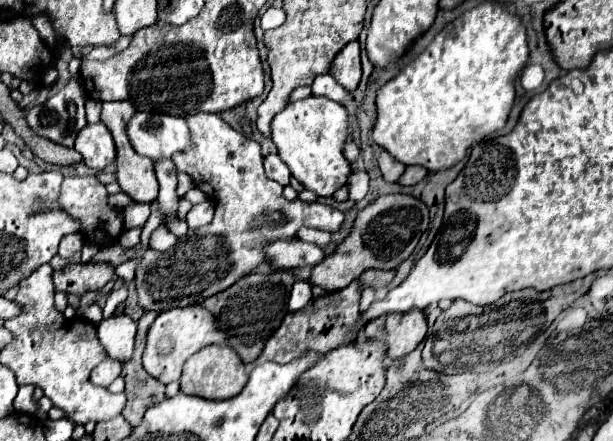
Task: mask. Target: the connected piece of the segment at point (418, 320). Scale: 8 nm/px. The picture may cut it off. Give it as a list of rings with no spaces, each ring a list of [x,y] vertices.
[[[410,311],[410,315],[382,315],[364,327],[368,339],[384,339],[390,343],[388,357],[392,359],[414,351],[426,337],[426,331],[428,325],[424,311]]]

